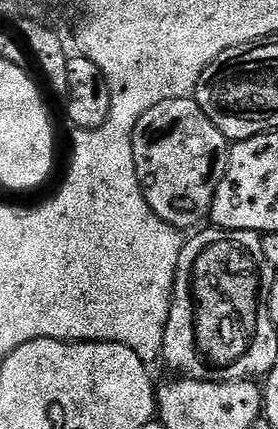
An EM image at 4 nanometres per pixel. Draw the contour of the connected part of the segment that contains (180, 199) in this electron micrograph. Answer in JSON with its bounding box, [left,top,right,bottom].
[133,97,230,232]

